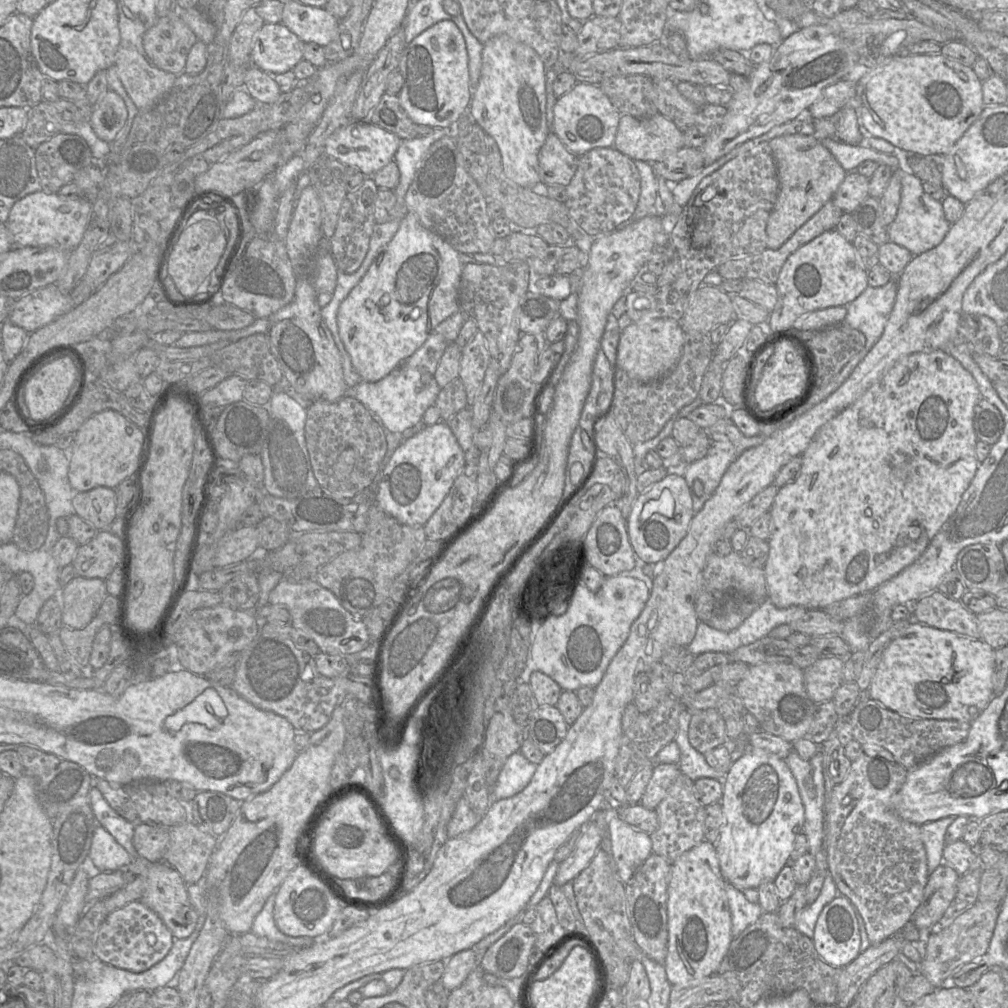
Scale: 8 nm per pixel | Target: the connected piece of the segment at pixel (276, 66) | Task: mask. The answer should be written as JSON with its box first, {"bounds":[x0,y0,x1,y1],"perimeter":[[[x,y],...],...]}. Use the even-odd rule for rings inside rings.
{"bounds":[251,23,304,75],"perimeter":[[[265,23],[253,41],[251,64],[270,75],[293,70],[304,59],[304,44],[282,23]]]}

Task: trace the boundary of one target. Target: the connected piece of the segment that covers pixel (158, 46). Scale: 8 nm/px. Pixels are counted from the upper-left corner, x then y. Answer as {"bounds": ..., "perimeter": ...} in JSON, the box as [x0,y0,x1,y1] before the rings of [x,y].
{"bounds":[143,11,197,75],"perimeter":[[[175,11],[158,18],[143,35],[143,47],[156,67],[175,75],[184,72],[189,51],[197,41]]]}

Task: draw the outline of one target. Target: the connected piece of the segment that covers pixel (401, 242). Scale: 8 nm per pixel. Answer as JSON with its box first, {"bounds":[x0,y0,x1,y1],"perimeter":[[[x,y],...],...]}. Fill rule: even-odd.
{"bounds":[338,213,462,382],"perimeter":[[[406,213],[394,237],[378,252],[364,276],[338,308],[339,336],[362,381],[377,382],[389,375],[401,361],[423,345],[436,326],[460,310],[458,293],[462,267],[457,250],[423,227],[413,213]]]}

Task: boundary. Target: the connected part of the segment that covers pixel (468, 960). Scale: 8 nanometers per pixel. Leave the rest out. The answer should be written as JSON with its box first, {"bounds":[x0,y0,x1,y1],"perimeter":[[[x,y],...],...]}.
{"bounds":[440,949,480,992],"perimeter":[[[474,949],[462,950],[446,961],[440,982],[447,992],[458,988],[469,973],[479,965],[480,954]]]}

